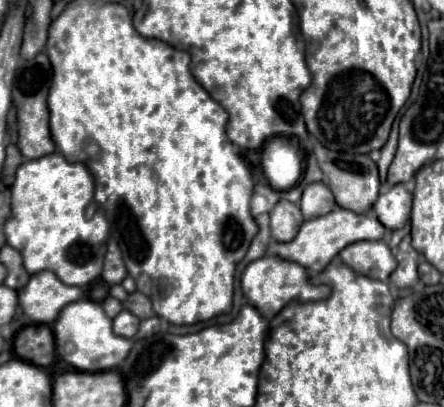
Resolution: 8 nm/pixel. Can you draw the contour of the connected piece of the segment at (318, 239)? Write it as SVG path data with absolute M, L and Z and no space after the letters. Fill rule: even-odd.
M334 208L330 214L306 220L300 226L294 240L270 244L268 252L278 256L280 260L292 260L292 262L304 266L310 276L316 276L316 272L322 272L332 262L332 258L348 244L354 244L356 240L380 240L384 236L384 232L386 232L386 228L376 220L374 212L356 216L354 212L348 212L344 208Z

